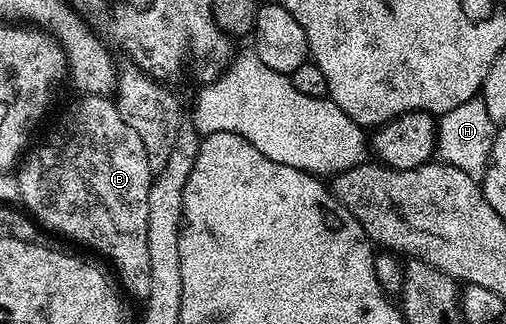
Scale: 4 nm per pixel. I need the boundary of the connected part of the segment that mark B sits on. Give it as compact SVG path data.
M84 94L76 99L56 120L55 127L47 134L47 142L41 143L40 146L32 145L22 155L17 166L19 202L27 205L32 210L30 213L34 221L47 230L56 230L75 242L84 242L85 245L92 246L97 253L111 258L124 288L133 297L146 299L151 279L147 225L153 171L149 156L145 156L145 144L141 144L141 136L137 136L137 132L133 132L133 128L125 124L118 105L110 97Z

